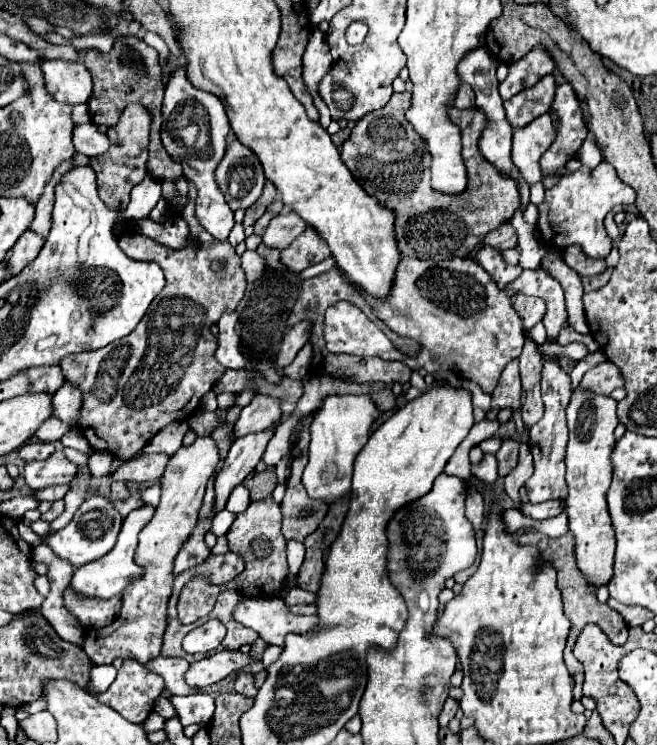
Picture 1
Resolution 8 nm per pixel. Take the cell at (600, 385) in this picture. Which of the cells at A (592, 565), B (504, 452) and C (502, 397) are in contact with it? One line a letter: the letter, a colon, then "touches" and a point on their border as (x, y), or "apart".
A: touches (592, 392)
B: apart
C: apart

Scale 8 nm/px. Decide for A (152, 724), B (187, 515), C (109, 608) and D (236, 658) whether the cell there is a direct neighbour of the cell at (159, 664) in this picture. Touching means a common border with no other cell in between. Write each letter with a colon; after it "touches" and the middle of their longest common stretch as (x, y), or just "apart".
A: apart
B: touches (152, 660)
C: apart
D: touches (187, 681)

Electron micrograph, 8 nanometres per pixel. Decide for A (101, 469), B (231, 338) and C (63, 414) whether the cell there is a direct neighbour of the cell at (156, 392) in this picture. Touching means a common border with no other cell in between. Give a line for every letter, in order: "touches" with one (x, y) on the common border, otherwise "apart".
A: touches (103, 452)
B: touches (215, 357)
C: touches (81, 399)

